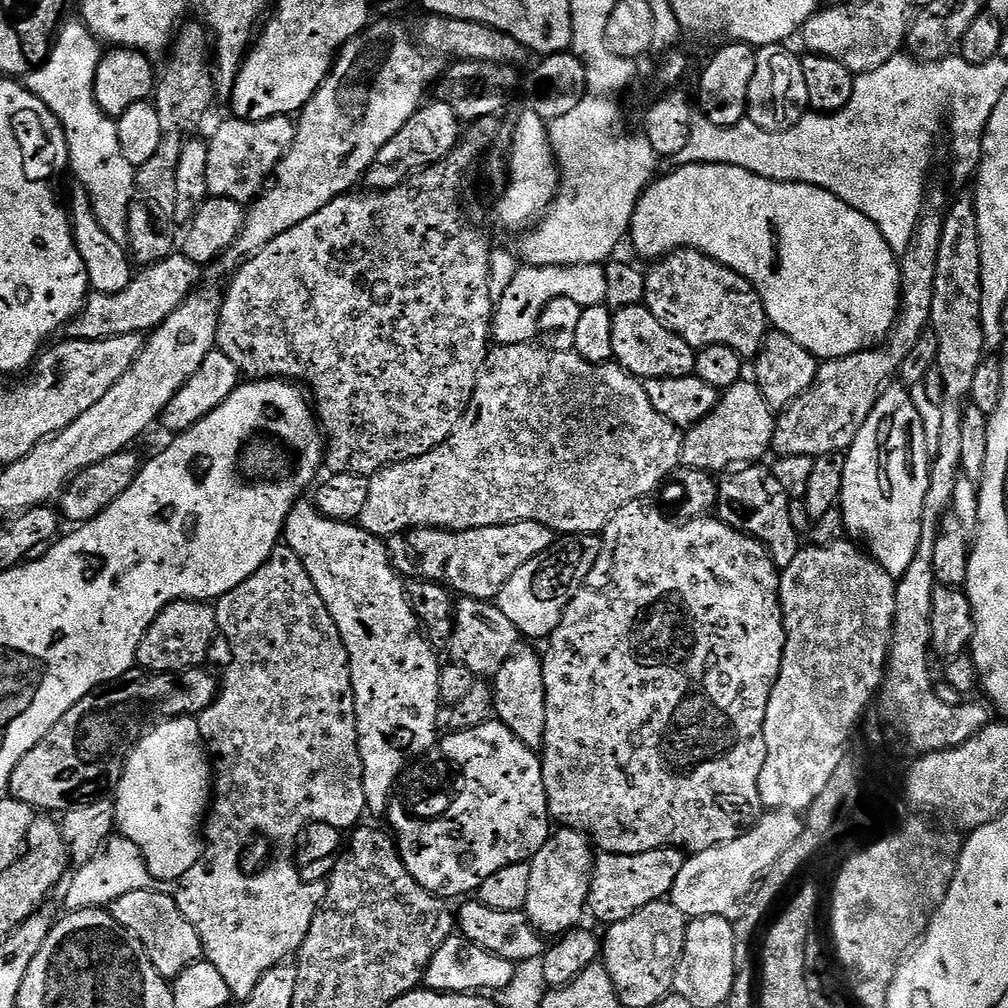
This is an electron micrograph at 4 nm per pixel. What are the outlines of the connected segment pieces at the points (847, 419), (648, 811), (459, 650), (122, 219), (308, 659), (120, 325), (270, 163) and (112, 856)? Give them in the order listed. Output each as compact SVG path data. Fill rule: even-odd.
M932 190L927 193L920 220L912 230L910 244L898 256L902 293L900 311L896 313L896 322L882 346L826 360L817 367L811 386L776 416L772 448L777 457L808 455L815 458L831 452L847 453L858 430L862 430L866 418L870 418L870 410L874 410L881 392L889 387L891 380L888 379L899 373L906 354L914 350L914 342L929 331L938 242L942 242L944 214L949 203L950 196L944 192Z
M642 499L642 500L635 500L635 501L634 501L634 502L630 502L630 503L629 503L629 504L627 504L627 505L626 505L626 506L622 506L622 510L618 510L618 514L617 514L617 515L616 515L616 517L614 517L614 518L613 518L613 520L612 520L612 521L610 521L610 523L608 523L608 524L607 524L607 526L605 526L605 528L604 528L604 530L603 530L603 533L602 533L602 539L601 539L601 541L600 541L600 553L599 553L599 554L598 554L598 562L594 562L594 570L590 570L590 574L589 574L589 575L588 575L588 577L586 577L586 578L585 578L585 579L584 579L584 585L582 585L582 586L581 586L581 587L580 587L580 589L578 589L578 591L577 591L577 592L575 592L575 594L573 594L573 596L572 596L572 601L570 601L570 603L568 603L568 605L567 605L567 606L566 606L566 610L565 610L565 611L564 611L564 613L563 613L563 614L562 614L562 618L561 618L561 619L560 619L560 621L559 621L559 622L558 622L558 626L557 626L557 627L556 627L556 628L555 628L555 630L553 630L553 632L552 632L552 635L551 635L551 636L549 636L549 637L547 637L547 640L546 640L546 645L547 645L547 644L548 644L548 649L546 649L546 650L545 650L545 652L542 652L542 659L543 659L543 662L544 662L544 689L545 689L545 690L546 690L546 734L545 734L545 735L544 735L544 747L543 747L543 749L542 749L542 759L541 759L541 761L540 761L540 765L541 765L541 766L542 766L542 770L543 770L543 771L544 771L544 789L545 789L545 790L546 790L546 794L547 794L547 795L548 795L548 814L549 814L549 817L551 817L551 819L552 819L552 820L553 820L553 821L555 821L555 823L556 823L556 824L557 824L557 825L560 825L560 826L563 826L563 827L566 827L566 828L572 828L572 829L573 829L573 830L574 830L574 831L575 831L575 832L582 832L582 833L584 833L584 835L585 835L585 836L587 836L587 837L588 837L588 839L589 839L589 840L591 840L591 841L592 841L592 843L593 843L593 845L596 845L596 846L599 846L599 847L600 847L600 844L601 844L601 846L602 846L602 847L601 847L601 849L603 849L603 851L604 851L604 852L613 852L613 853L614 853L614 854L642 854L642 853L643 853L643 852L645 852L645 851L646 851L646 850L654 850L654 849L655 849L655 848L666 848L666 847L669 847L669 846L685 846L685 845L684 845L684 844L689 844L689 846L690 846L690 847L689 847L689 849L692 849L692 850L699 850L699 849L701 849L701 848L713 848L713 847L714 847L714 846L718 846L718 845L719 845L719 844L725 844L725 843L726 843L726 842L730 842L730 841L731 841L731 840L733 840L733 839L734 839L734 838L738 838L738 837L739 837L739 836L740 836L740 835L742 835L742 833L743 833L743 832L744 832L744 831L746 831L746 830L747 830L747 829L749 829L749 828L751 828L751 827L752 827L752 825L753 825L753 824L755 824L755 823L756 823L756 821L757 821L757 819L758 819L758 813L759 813L759 812L760 812L760 811L761 811L761 808L762 808L762 805L761 805L761 803L760 803L760 779L761 779L761 778L762 778L762 766L763 766L763 765L764 765L764 763L765 763L765 762L766 762L766 738L765 738L765 737L764 737L764 723L765 723L765 722L766 722L766 706L767 706L767 705L768 705L768 703L769 703L769 702L770 702L770 694L771 694L771 693L772 693L772 691L773 691L773 690L774 690L774 682L775 682L775 681L776 681L776 679L777 679L777 678L778 678L778 674L779 674L779 673L780 673L780 667L781 667L781 666L782 666L782 654L783 654L783 653L784 653L784 647L785 647L785 646L786 646L786 634L785 634L785 633L784 633L784 628L783 628L783 612L782 612L782 610L781 610L781 609L780 609L780 600L779 600L779 586L780 586L780 575L781 575L781 569L779 569L779 568L777 568L777 566L776 566L776 564L775 564L775 562L774 562L774 561L772 561L772 555L771 555L771 554L770 554L770 553L768 553L768 549L767 549L767 548L765 548L765 547L764 547L764 545L763 545L763 544L760 544L760 543L758 543L758 541L756 541L756 539L755 539L755 538L754 538L754 537L752 537L752 536L748 536L748 535L746 535L746 533L744 533L744 532L739 532L739 531L738 531L738 530L734 530L734 529L733 529L733 528L732 528L732 527L730 527L730 526L729 526L729 524L723 524L723 522L722 522L722 521L721 521L721 520L719 520L719 518L713 518L713 517L712 517L712 516L711 516L711 515L706 515L706 516L697 516L697 517L695 517L695 518L688 518L688 519L685 519L685 520L684 520L684 521L683 521L683 522L684 522L684 523L685 523L685 524L675 524L675 522L674 522L674 521L672 521L672 520L671 520L671 518L670 518L670 517L668 517L668 516L663 516L663 514L662 514L662 513L660 513L660 512L659 512L659 510L658 510L658 509L656 509L656 508L655 508L655 506L654 506L654 505L652 505L652 504L648 504L648 503L652 503L652 502L649 502L649 501L648 501L648 500L647 500L647 499Z
M464 598L455 605L455 609L455 624L446 649L447 655L452 655L450 657L455 663L465 664L476 678L495 677L498 669L517 651L519 644L516 643L522 640L520 632L495 603Z
M83 22L67 24L57 31L47 60L28 73L26 86L42 98L54 118L58 118L68 147L68 168L76 175L75 183L87 192L102 230L106 230L114 242L127 245L128 207L132 201L136 169L122 155L116 120L104 113L95 100L94 80L102 57L101 41Z
M277 546L270 554L270 558L258 571L250 574L246 582L234 586L214 604L216 610L216 627L221 637L228 639L228 648L232 651L232 665L228 668L224 680L219 685L216 697L212 704L206 706L198 719L200 721L200 737L204 740L204 746L214 773L214 791L210 801L210 811L206 816L206 823L202 828L202 836L206 841L206 847L200 859L175 885L174 895L182 914L186 914L186 922L198 930L198 938L204 947L203 959L212 963L214 970L222 974L226 986L230 986L230 994L233 1001L242 1002L250 994L254 994L254 986L275 964L285 963L289 958L299 953L302 942L306 942L306 934L310 930L310 922L314 922L314 914L320 909L325 900L327 881L306 883L300 878L300 868L291 860L273 859L267 866L249 874L242 863L242 853L245 851L246 841L249 838L267 838L273 845L280 848L291 849L296 843L296 837L310 823L328 823L339 830L348 830L359 825L363 816L366 816L368 803L366 794L362 790L362 760L358 750L358 730L356 729L356 711L354 710L354 686L352 675L348 665L348 651L338 634L338 626L334 618L330 618L330 610L326 610L326 602L322 602L322 594L314 586L310 574L306 574L306 566L302 566L300 556L294 554L286 546Z
M166 259L141 267L133 275L130 286L126 286L126 290L121 292L92 292L80 307L80 313L68 321L67 339L101 340L135 332L151 334L172 313L174 307L172 263L171 259Z
M275 116L269 120L228 118L208 144L208 195L230 198L245 206L251 205L265 191L270 177L279 168L281 158L290 150L295 137L296 125L292 116Z
M119 834L109 836L99 850L75 871L76 873L71 873L67 881L68 889L64 892L64 904L68 912L110 906L115 900L122 898L122 894L151 888L154 884L148 864L138 846Z

